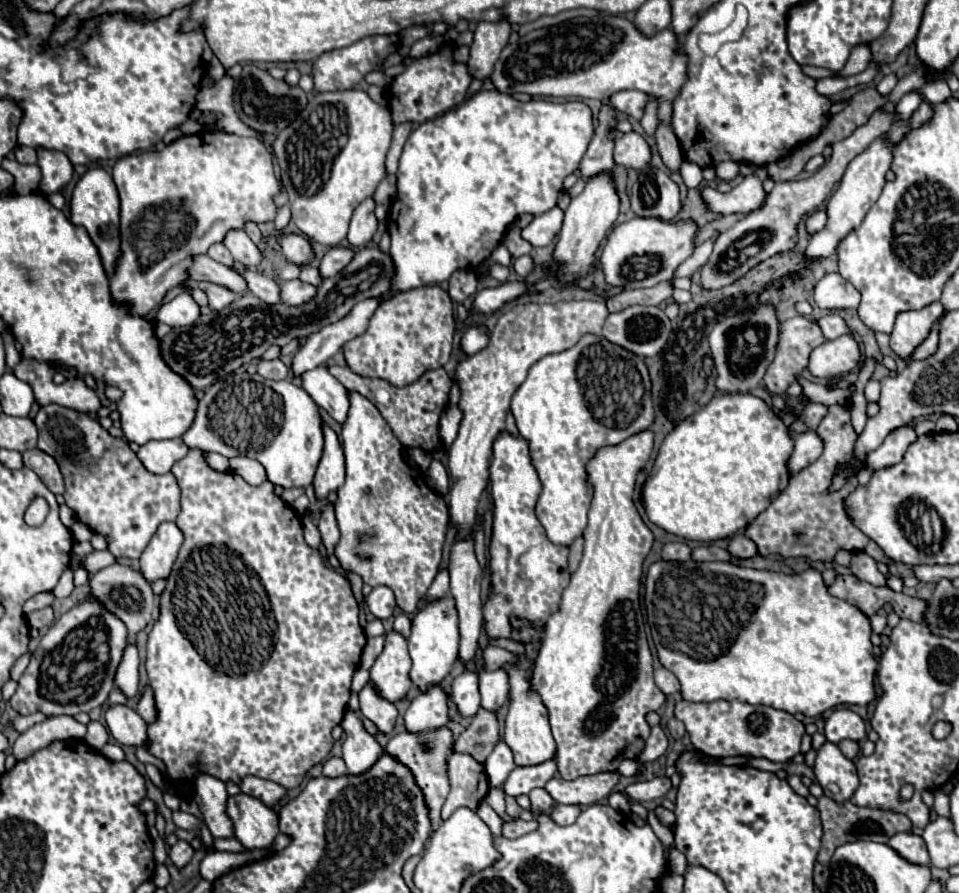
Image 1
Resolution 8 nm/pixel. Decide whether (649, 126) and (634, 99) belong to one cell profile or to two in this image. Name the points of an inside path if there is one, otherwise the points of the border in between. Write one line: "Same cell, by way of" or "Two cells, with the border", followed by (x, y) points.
Two cells, with the border (640, 121), (643, 118), (644, 110), (646, 109), (648, 102), (650, 102), (651, 97)

